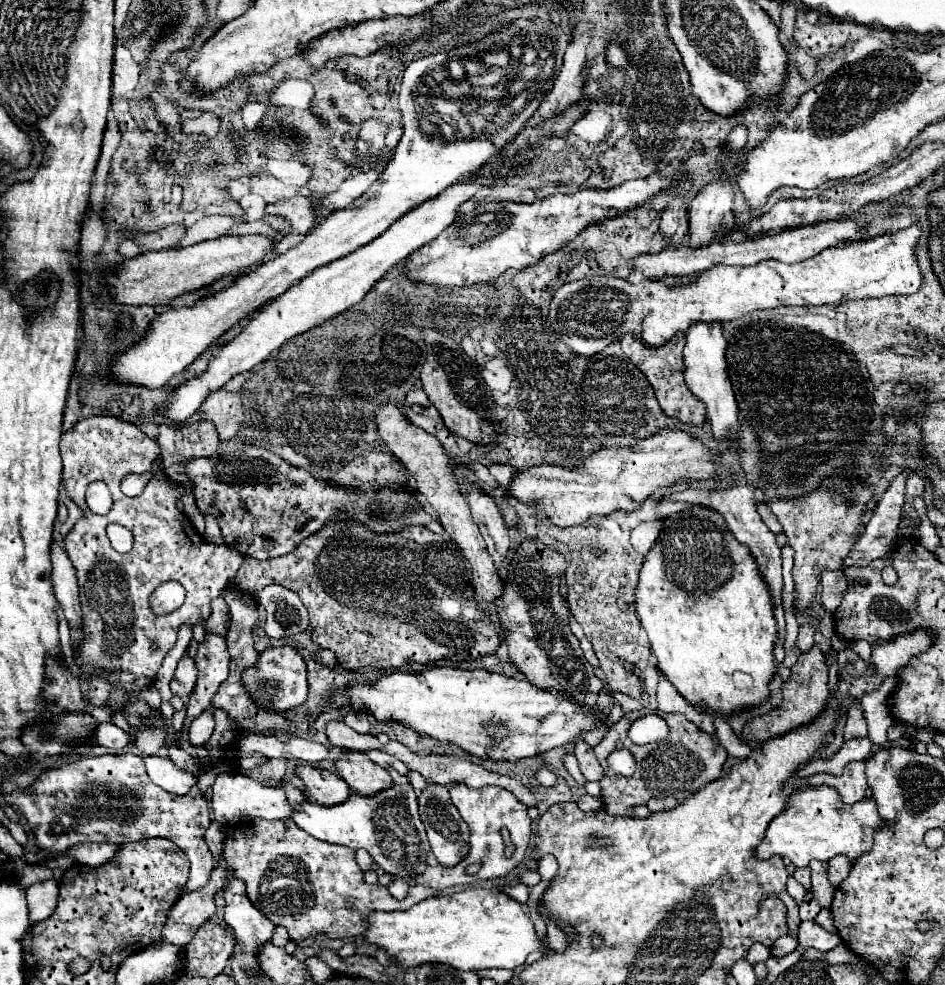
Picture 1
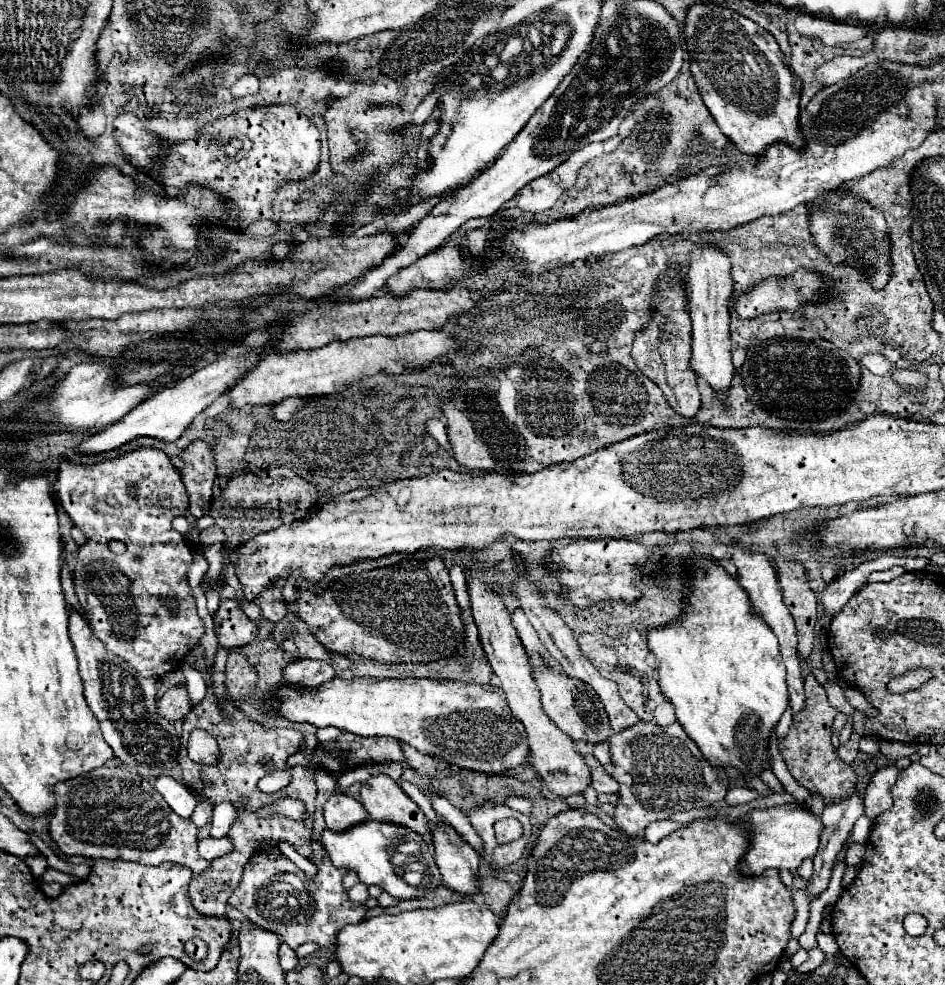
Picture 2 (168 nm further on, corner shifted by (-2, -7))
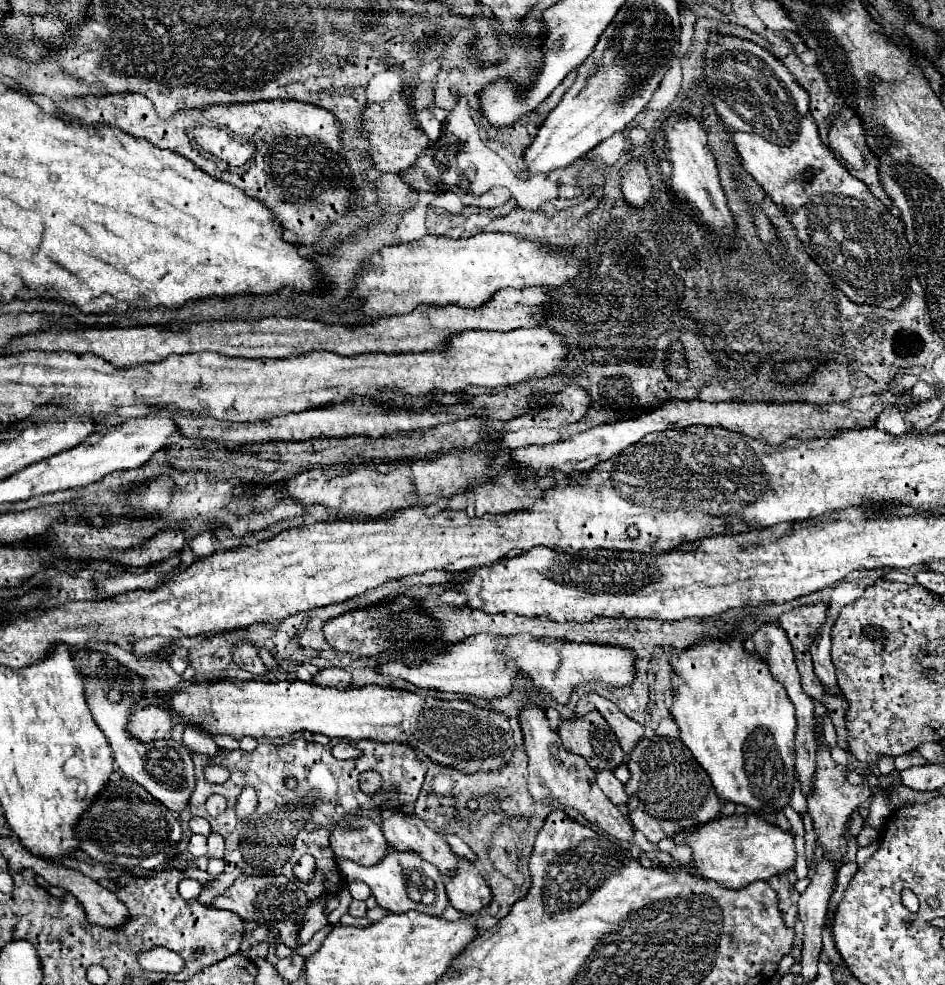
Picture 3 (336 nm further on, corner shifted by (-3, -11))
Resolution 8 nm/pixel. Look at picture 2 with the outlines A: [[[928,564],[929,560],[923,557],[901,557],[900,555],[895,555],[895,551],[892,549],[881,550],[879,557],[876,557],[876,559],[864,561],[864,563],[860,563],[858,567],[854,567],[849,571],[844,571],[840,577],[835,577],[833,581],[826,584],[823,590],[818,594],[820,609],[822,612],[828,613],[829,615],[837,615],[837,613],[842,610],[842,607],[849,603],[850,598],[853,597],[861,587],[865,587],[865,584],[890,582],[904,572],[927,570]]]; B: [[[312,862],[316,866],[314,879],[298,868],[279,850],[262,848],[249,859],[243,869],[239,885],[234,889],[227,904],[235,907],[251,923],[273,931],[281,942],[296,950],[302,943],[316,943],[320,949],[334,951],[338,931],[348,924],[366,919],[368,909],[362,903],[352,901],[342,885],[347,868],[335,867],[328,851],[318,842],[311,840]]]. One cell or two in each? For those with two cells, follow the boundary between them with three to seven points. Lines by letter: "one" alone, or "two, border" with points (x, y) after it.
A: two, border (905, 571), (900, 565), (876, 570), (867, 577), (867, 582)
B: one

